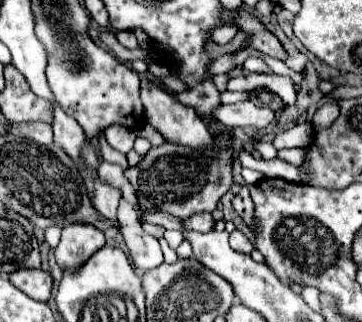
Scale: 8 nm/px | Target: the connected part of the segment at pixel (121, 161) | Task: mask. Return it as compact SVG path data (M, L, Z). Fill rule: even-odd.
M103 134L99 136L99 142L101 142L101 154L103 154L103 160L107 160L107 162L111 162L111 164L119 164L123 170L127 170L127 156L125 154L121 154L121 152L117 152L117 150L111 150L109 146L107 146L107 142L103 140Z

